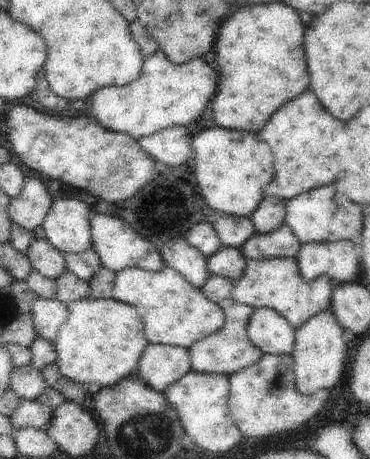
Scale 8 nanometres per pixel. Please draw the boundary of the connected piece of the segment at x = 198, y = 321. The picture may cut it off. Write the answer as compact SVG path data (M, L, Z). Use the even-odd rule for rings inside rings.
M167 264L158 272L138 267L122 269L115 278L113 298L136 305L143 311L144 334L150 344L190 348L190 345L222 329L226 324L226 312L222 307Z

